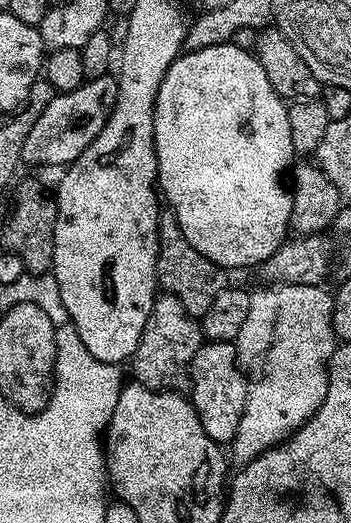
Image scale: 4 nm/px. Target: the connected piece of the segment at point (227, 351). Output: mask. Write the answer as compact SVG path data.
M205 340L201 344L190 370L190 400L206 435L210 435L210 439L214 439L221 447L231 446L234 435L238 435L238 423L242 423L249 384L236 359L233 342Z

